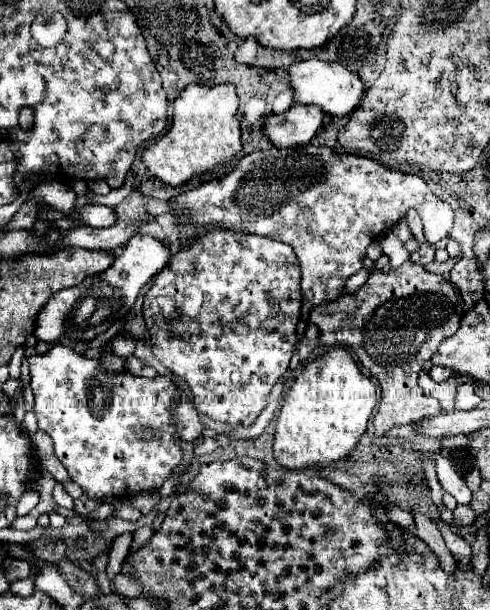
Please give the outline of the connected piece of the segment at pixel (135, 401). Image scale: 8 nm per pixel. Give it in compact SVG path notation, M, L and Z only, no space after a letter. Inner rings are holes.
M54 345L46 355L30 357L28 363L32 375L30 387L34 391L34 413L38 419L38 427L52 437L56 457L70 473L72 481L78 483L90 499L102 499L110 495L126 497L126 495L136 495L140 491L156 491L162 487L162 483L170 477L172 469L182 459L182 451L176 445L178 433L170 425L170 417L172 417L170 405L178 403L176 385L170 377L144 379L128 371L114 375L104 371L98 365L98 361L84 359L78 353L68 351L68 347L64 345ZM92 387L104 389L106 403L94 407Z

